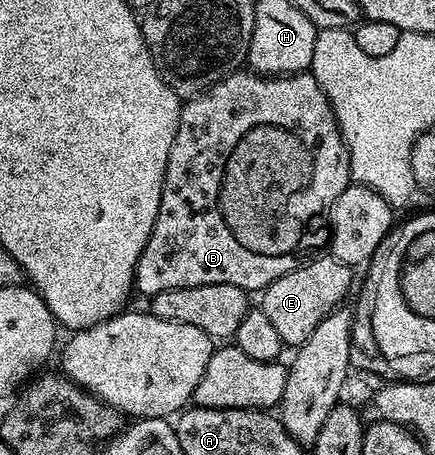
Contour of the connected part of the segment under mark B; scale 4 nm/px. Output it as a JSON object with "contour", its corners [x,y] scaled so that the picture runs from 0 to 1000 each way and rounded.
{"contour":[[[554,149],[540,163],[524,163],[464,204],[434,213],[414,235],[400,316],[391,316],[386,336],[372,440],[363,448],[363,484],[354,484],[349,516],[345,527],[336,527],[336,545],[313,582],[310,635],[320,644],[324,637],[333,651],[400,633],[446,633],[464,624],[538,624],[572,642],[605,640],[630,615],[657,607],[657,598],[685,589],[701,569],[724,560],[733,541],[756,538],[763,451],[802,404],[800,327],[782,297],[768,246],[715,158],[609,167]]]}

